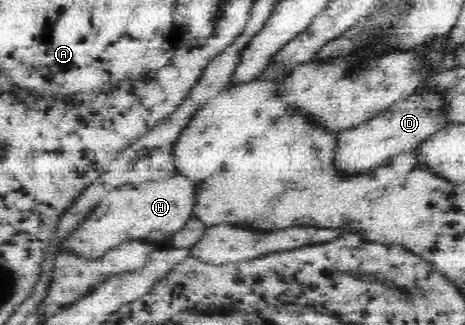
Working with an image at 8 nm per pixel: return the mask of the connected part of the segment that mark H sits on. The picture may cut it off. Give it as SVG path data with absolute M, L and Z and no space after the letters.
M186 177L164 178L152 183L129 182L107 193L84 223L64 240L60 249L70 249L86 258L99 258L120 243L148 237L150 231L180 231L194 215L192 207L196 203L195 190L186 183Z

